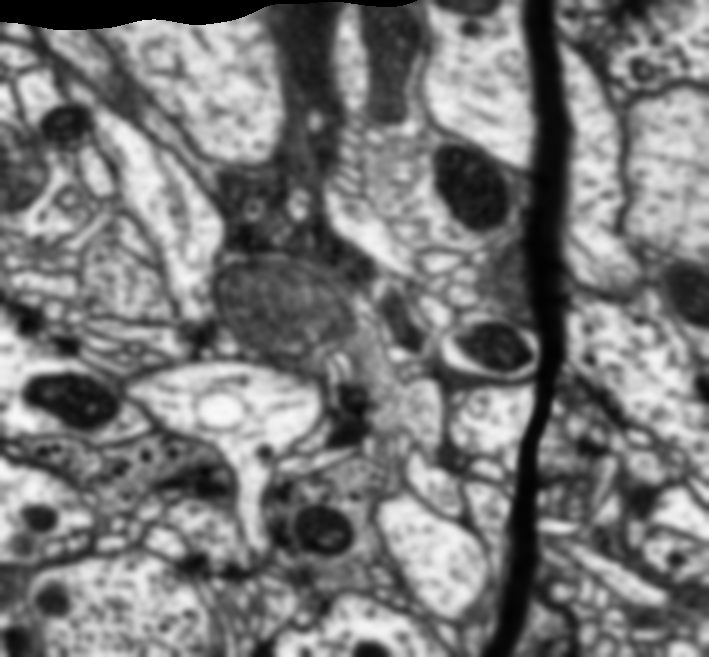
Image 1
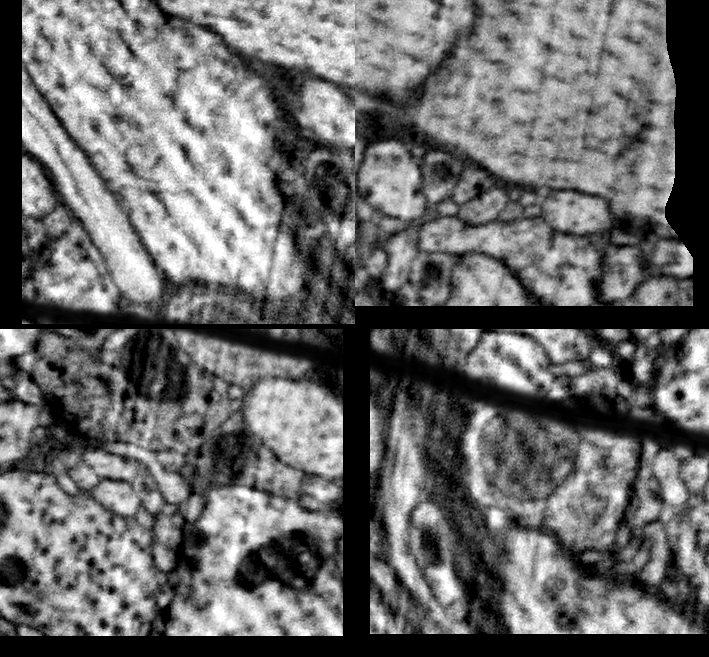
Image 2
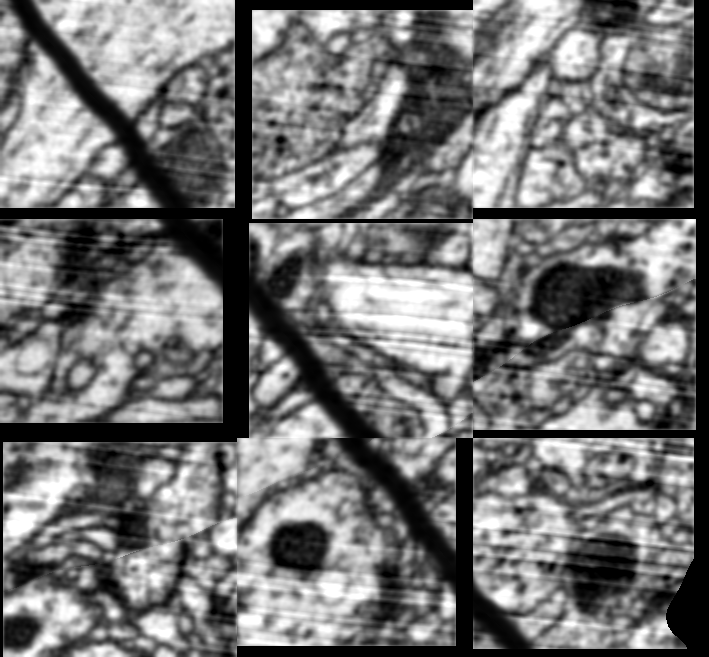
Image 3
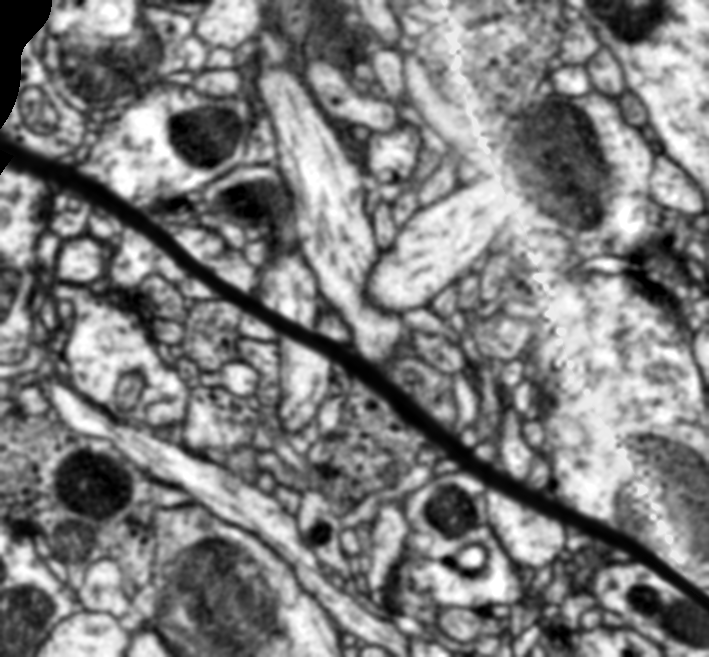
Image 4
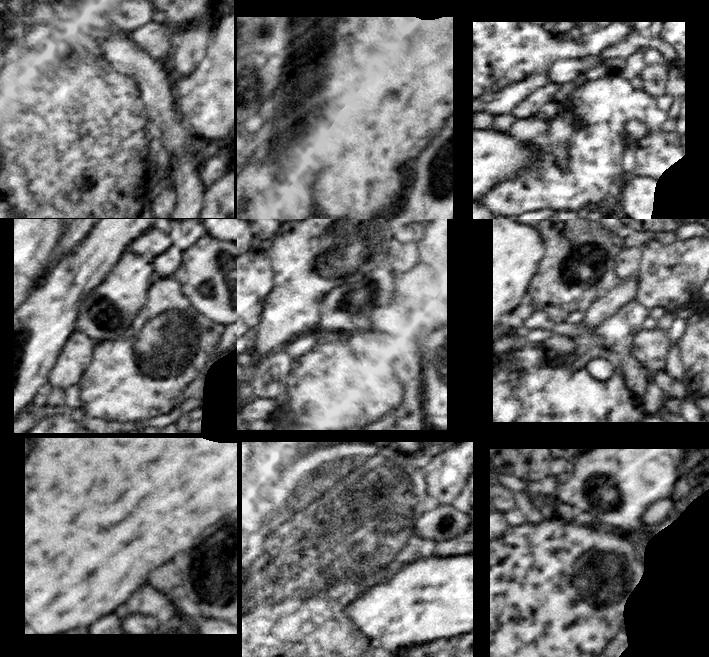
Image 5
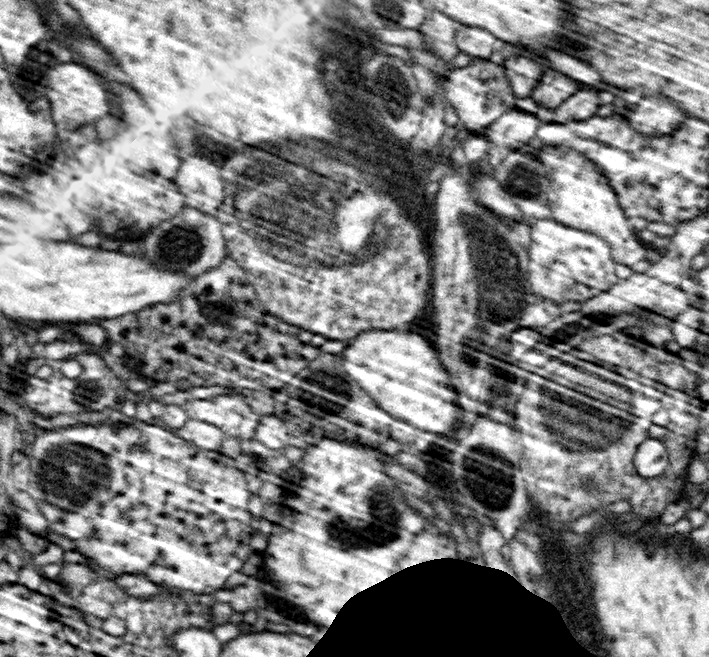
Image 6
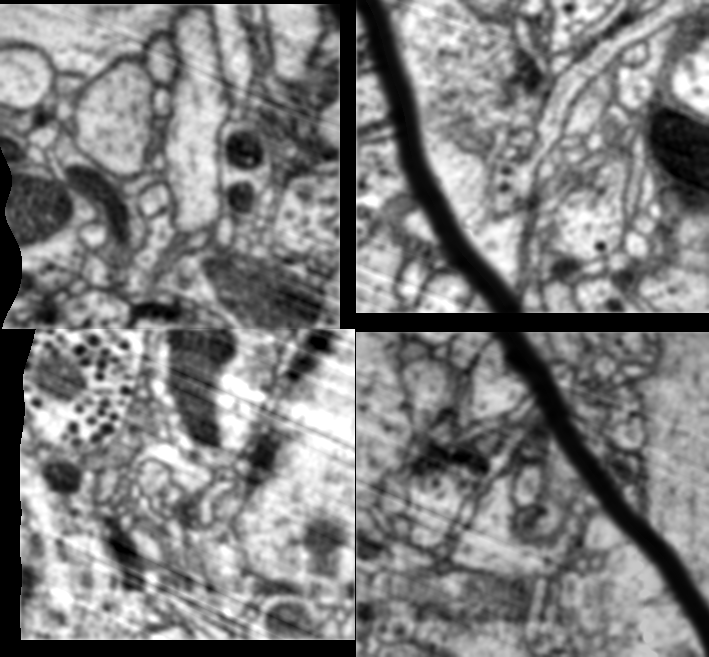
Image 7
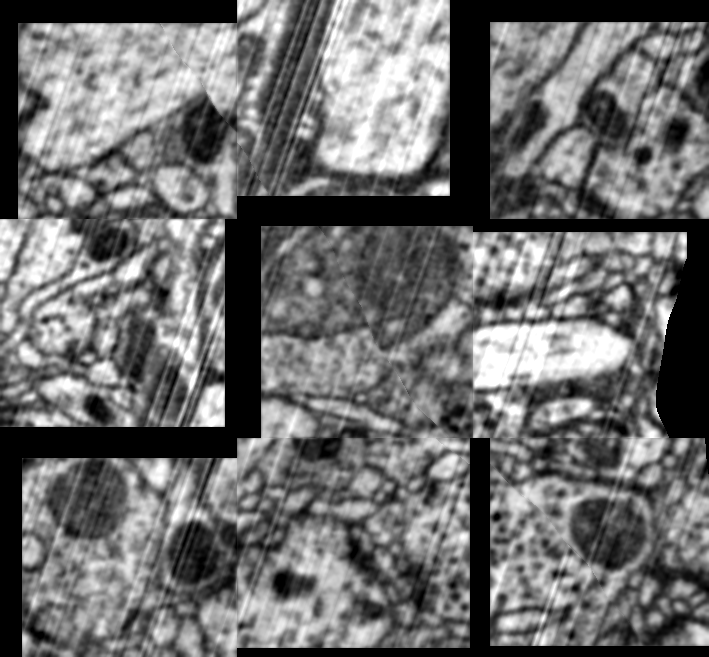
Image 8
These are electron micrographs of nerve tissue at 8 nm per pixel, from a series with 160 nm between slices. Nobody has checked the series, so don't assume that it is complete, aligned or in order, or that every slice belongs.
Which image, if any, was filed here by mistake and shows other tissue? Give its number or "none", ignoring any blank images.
7

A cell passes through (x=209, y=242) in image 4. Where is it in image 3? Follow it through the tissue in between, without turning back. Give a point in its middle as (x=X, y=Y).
(x=568, y=300)

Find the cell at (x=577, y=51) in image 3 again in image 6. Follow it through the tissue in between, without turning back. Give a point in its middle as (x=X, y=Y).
(x=77, y=98)

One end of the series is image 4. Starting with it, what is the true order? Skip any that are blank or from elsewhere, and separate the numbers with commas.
4, 3, 1, 5, 8, 6, 2

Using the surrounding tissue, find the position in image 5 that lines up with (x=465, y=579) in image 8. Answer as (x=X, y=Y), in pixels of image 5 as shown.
(x=506, y=650)

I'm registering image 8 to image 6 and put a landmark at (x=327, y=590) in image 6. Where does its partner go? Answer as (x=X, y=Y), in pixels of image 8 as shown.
(x=334, y=638)

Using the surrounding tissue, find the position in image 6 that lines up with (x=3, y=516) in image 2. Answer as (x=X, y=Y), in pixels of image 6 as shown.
(x=92, y=464)

